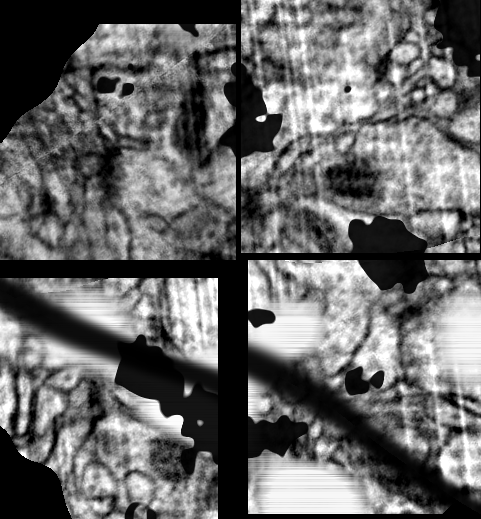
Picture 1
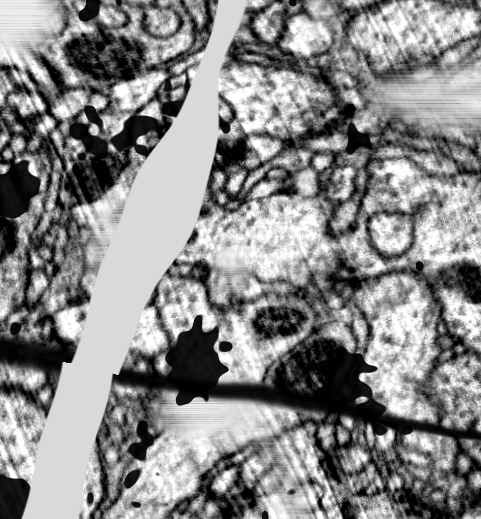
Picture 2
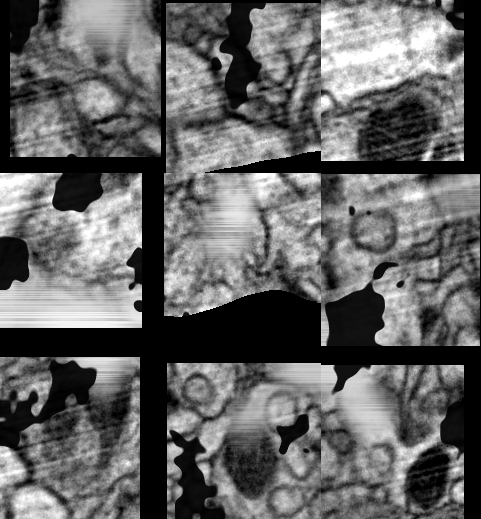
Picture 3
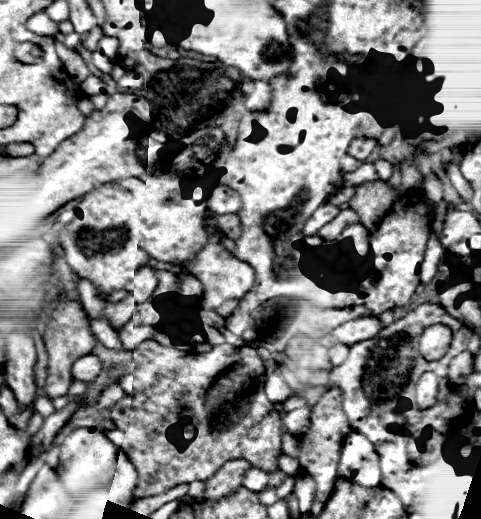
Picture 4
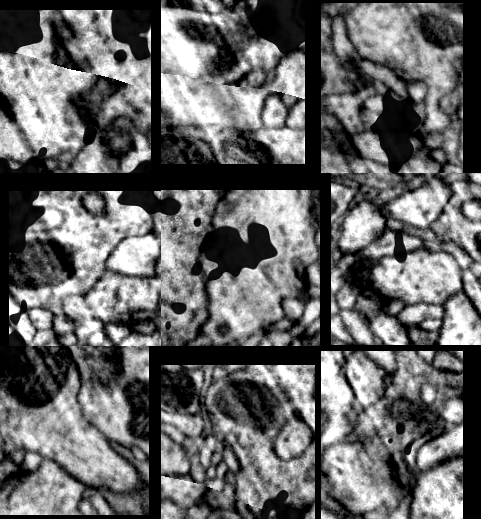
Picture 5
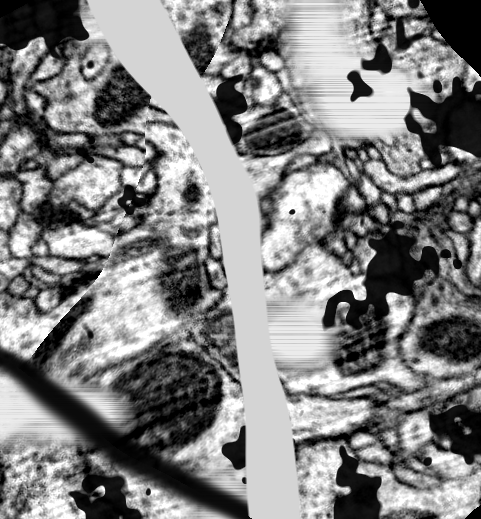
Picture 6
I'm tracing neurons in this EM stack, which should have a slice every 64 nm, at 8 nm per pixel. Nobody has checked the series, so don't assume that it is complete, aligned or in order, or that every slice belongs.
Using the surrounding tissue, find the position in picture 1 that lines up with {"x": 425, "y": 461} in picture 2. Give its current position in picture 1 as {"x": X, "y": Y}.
{"x": 396, "y": 1}

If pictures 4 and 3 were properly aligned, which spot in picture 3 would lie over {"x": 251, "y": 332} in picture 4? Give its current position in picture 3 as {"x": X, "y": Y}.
{"x": 415, "y": 501}

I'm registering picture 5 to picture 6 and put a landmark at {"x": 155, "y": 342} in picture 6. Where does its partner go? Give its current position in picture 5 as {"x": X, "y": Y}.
{"x": 188, "y": 128}

